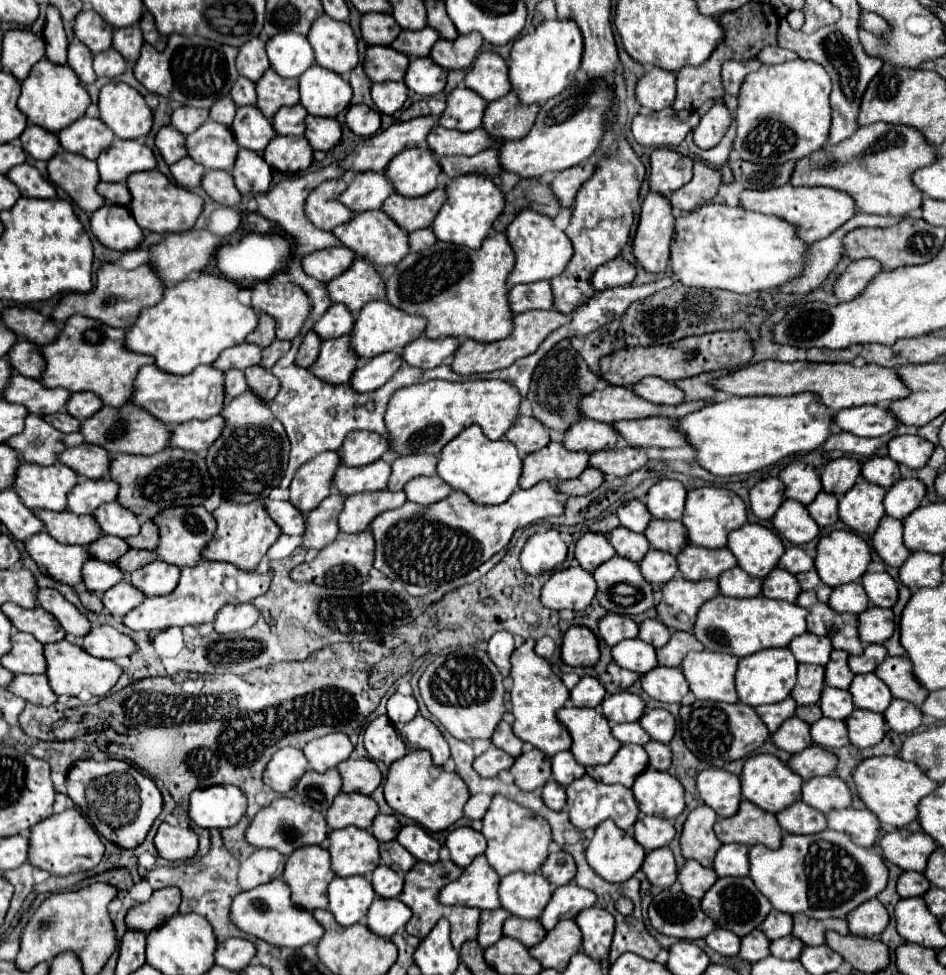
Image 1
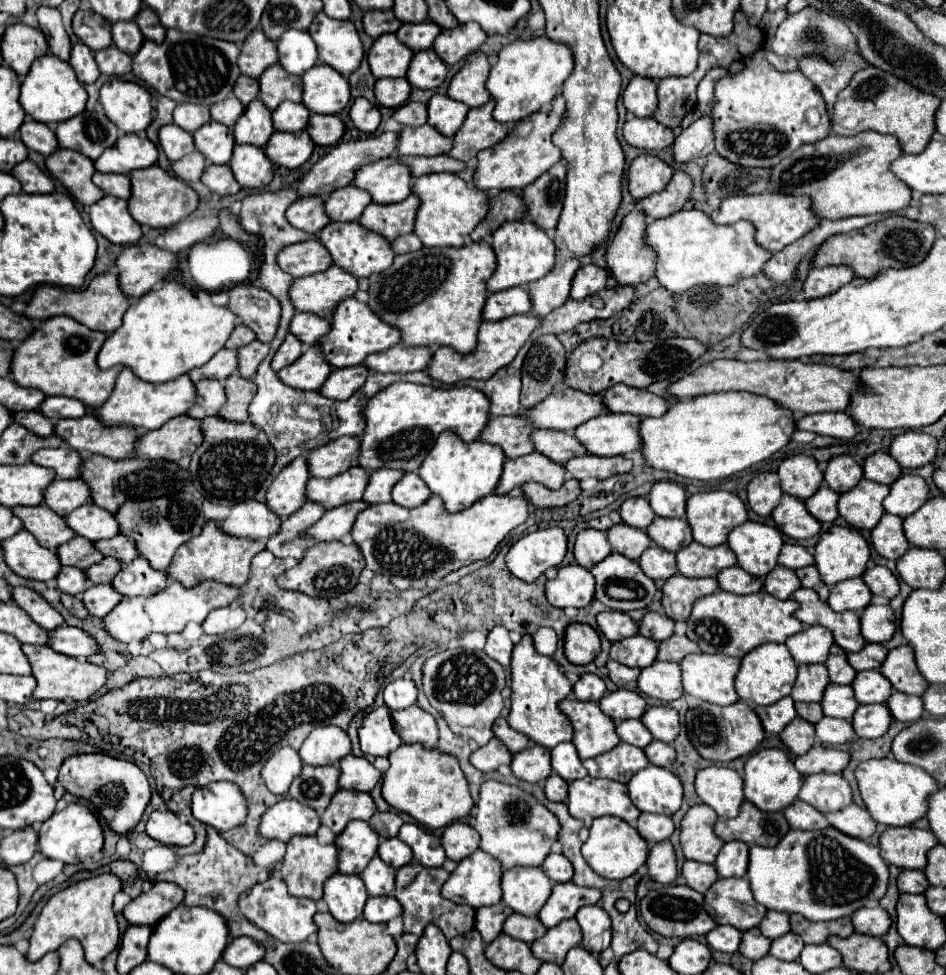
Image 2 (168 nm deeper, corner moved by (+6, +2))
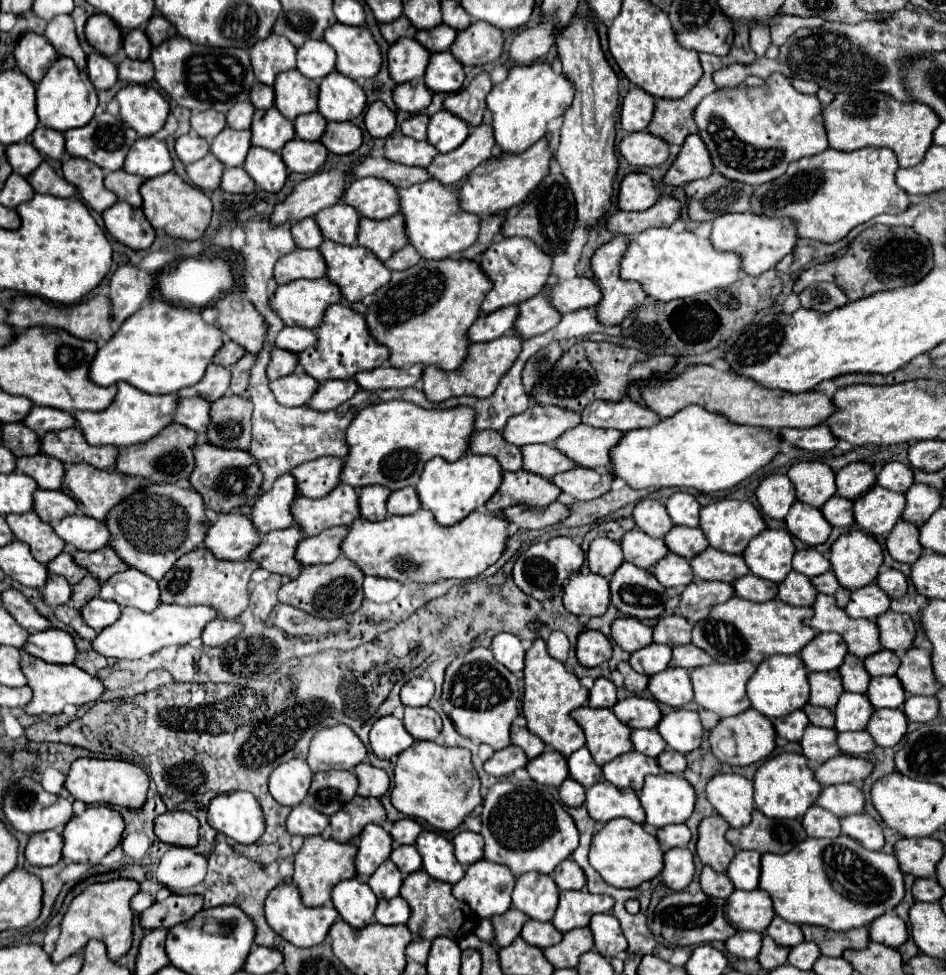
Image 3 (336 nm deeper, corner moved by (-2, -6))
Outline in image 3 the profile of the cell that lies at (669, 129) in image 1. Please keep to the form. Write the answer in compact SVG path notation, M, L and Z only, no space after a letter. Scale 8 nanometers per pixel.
M649 130L631 132L619 144L623 158L635 166L659 166L669 158L669 144Z

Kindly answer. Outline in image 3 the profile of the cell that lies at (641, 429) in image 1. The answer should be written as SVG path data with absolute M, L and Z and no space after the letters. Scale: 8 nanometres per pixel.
M579 424L577 428L567 430L567 434L563 434L555 442L555 448L559 448L563 454L575 460L577 466L597 470L609 468L611 450L615 448L615 444L619 444L621 438L623 432Z

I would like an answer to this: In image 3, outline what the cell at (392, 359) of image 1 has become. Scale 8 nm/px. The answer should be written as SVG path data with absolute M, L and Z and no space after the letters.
M327 380L319 386L319 390L307 406L315 410L335 410L337 406L353 398L357 390L359 384L355 380Z

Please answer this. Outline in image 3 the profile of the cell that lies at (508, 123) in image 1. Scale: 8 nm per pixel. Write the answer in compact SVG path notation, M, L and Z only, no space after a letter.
M483 122L473 128L473 132L459 148L447 154L437 154L433 162L427 166L427 172L441 184L455 186L459 180L467 178L481 162L489 160L493 146L493 128L491 124Z

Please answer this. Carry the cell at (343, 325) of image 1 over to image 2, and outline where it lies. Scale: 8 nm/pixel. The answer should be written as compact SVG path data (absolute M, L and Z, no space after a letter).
M297 312L289 324L289 332L293 332L293 336L297 336L305 346L313 346L319 340L319 336L327 334L327 330L327 320L307 312Z

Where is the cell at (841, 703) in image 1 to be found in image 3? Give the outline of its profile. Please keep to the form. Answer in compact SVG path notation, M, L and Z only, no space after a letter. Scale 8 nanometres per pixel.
M843 692L839 696L839 702L835 706L835 728L839 732L843 730L865 730L869 716L875 708L871 708L871 702L865 694L851 694Z

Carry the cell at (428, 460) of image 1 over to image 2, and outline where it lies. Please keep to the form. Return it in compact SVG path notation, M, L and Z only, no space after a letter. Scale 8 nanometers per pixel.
M375 470L369 476L369 484L363 494L363 502L367 504L383 504L391 502L391 488L403 476L399 470Z

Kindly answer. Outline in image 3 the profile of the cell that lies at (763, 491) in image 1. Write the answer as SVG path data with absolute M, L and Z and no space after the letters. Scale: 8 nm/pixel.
M771 474L767 476L757 488L757 500L761 512L769 518L783 520L795 502L795 488L785 474Z

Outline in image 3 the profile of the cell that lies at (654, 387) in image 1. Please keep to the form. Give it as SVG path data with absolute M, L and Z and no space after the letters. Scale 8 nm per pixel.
M623 398L619 402L609 402L609 400L591 402L581 412L581 420L583 424L595 428L615 428L621 432L629 432L635 428L649 428L653 424L659 424L661 418L645 404Z

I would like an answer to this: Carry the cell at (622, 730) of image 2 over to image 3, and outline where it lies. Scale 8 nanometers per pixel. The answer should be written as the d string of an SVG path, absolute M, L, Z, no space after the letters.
M653 728L653 730L633 730L631 732L631 742L633 742L633 748L641 754L647 754L647 756L659 756L663 750L665 750L665 740L659 736L659 732Z

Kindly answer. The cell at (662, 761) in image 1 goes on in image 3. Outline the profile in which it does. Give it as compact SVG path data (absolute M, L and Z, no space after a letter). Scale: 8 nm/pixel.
M665 750L657 756L657 762L661 766L663 772L671 772L671 774L683 774L687 762L685 762L685 756L681 752L675 752L675 750Z

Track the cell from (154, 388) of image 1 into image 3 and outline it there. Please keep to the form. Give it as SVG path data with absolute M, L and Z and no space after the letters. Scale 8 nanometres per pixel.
M117 384L119 392L113 404L103 412L75 412L77 426L83 430L85 440L93 446L115 444L119 448L147 442L157 436L163 428L167 428L175 420L175 412L179 406L179 396L147 396L147 392L139 392L139 388L131 388L131 384Z

